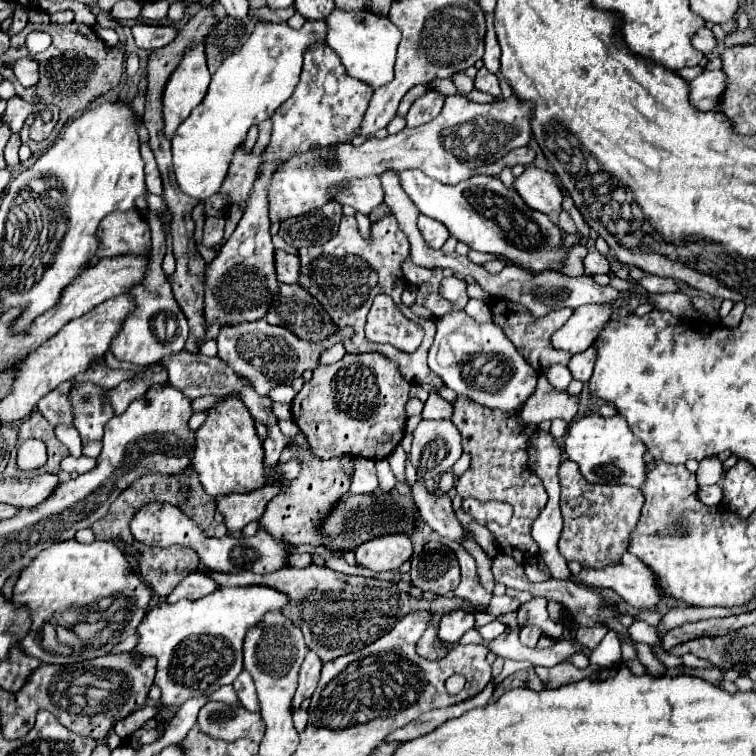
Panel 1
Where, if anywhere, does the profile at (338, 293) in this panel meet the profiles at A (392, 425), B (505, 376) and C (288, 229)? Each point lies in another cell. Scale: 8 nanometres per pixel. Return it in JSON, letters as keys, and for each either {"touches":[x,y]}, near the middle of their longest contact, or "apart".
{"A":{"touches":[385,357]},"B":{"touches":[427,356]},"C":{"touches":[327,240]}}

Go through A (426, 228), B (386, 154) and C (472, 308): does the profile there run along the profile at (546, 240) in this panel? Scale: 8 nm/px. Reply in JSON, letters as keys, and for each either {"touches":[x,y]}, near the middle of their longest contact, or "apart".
{"A":{"touches":[438,221]},"B":{"touches":[437,179]},"C":"apart"}

